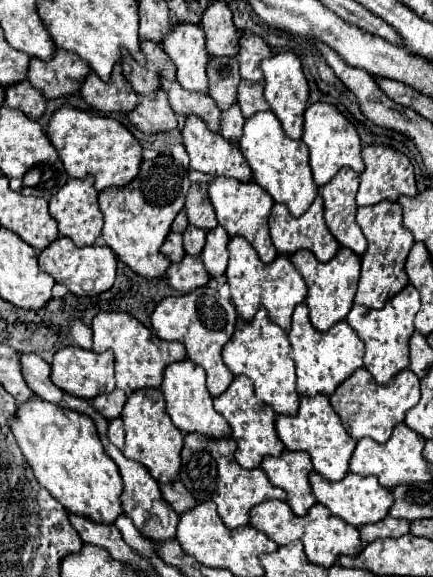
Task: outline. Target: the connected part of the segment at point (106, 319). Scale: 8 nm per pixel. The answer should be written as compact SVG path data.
M102 311L92 319L92 331L94 331L94 351L102 353L106 349L114 351L116 357L116 387L124 389L126 393L132 393L134 389L142 387L160 387L162 373L166 365L174 361L186 359L186 349L178 341L164 341L156 337L150 329L146 329L136 317L124 313L124 311Z

